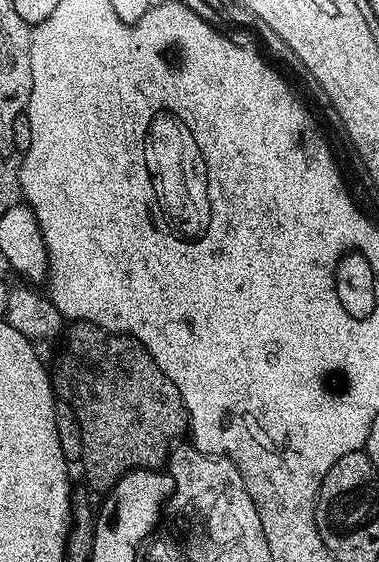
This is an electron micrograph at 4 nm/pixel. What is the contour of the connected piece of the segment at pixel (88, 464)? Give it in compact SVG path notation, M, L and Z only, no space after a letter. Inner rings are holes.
M76 322L67 329L63 340L64 349L56 360L56 372L54 368L51 373L52 386L57 397L69 404L78 418L84 447L82 467L88 475L87 487L107 490L135 468L163 469L169 463L174 445L179 441L176 439L183 432L185 435L190 428L188 412L184 409L182 394L178 394L178 386L174 386L174 382L162 374L158 362L154 362L152 355L130 336L109 332L107 328L99 328L96 324Z

